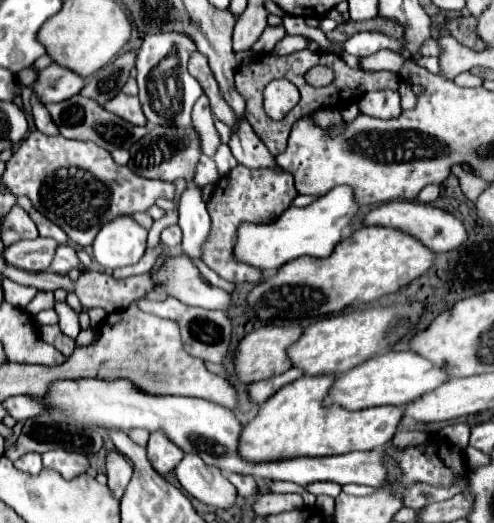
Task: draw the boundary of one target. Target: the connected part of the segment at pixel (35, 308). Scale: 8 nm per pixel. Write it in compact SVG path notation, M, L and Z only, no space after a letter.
M38 292L34 296L34 300L24 308L24 312L28 312L30 316L36 316L38 312L48 310L48 308L54 308L54 294L52 292Z

